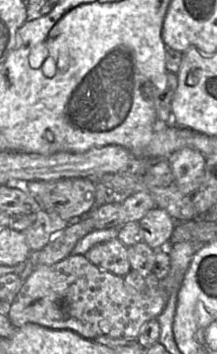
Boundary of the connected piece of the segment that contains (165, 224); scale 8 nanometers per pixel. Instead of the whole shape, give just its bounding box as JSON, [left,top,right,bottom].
[139,207,176,252]

